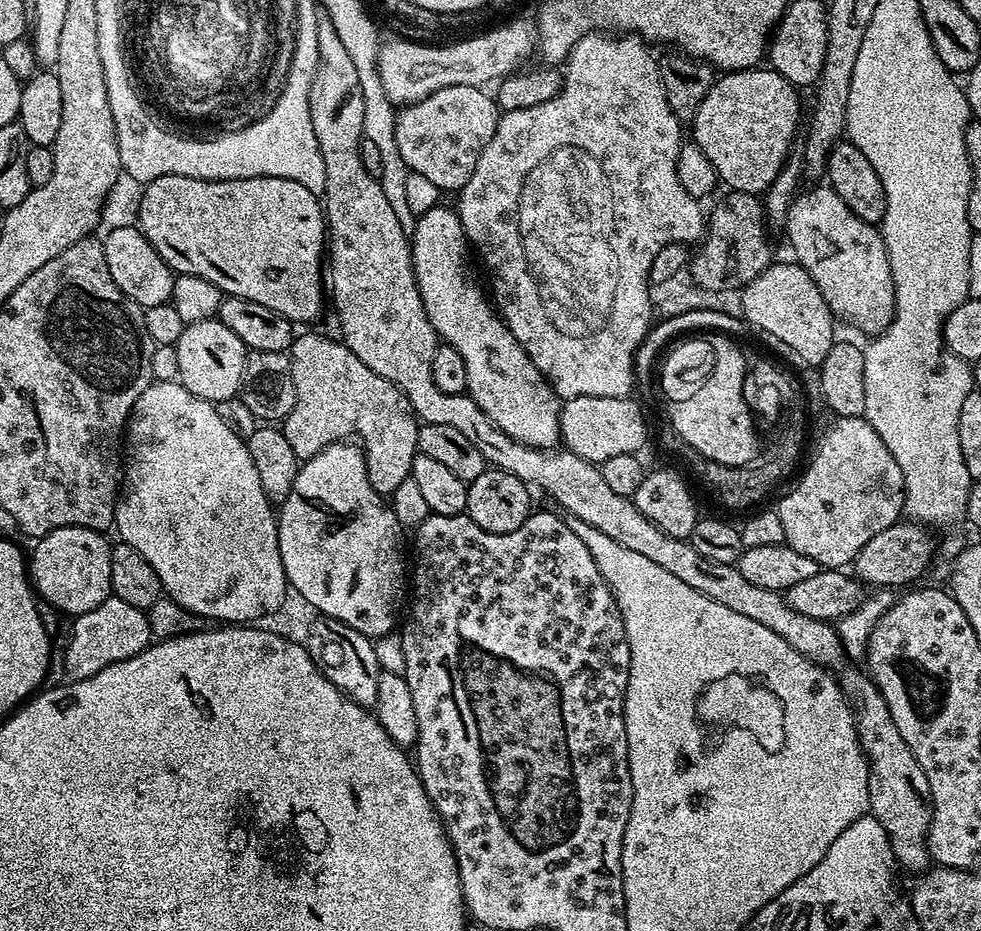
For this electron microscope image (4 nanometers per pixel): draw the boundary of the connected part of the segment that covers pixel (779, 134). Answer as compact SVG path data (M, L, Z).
M757 66L755 68L744 68L741 72L724 72L723 75L720 77L713 79L712 81L712 89L708 91L706 94L706 98L702 98L702 102L698 106L698 114L694 114L694 118L690 121L690 128L692 128L692 136L691 139L694 141L694 143L699 146L699 148L702 150L702 154L706 154L706 158L710 158L710 163L714 166L714 170L716 171L717 177L721 181L724 180L726 183L728 183L727 187L731 189L731 191L734 192L745 192L746 194L754 194L755 196L760 196L761 194L764 194L768 187L771 186L771 183L774 182L775 178L777 178L779 172L784 169L784 159L788 157L788 153L792 150L792 139L801 131L802 128L802 122L800 126L800 96L801 93L797 91L797 89L787 80L786 78L782 78L782 74L778 74L777 72L772 71L771 67L768 66Z

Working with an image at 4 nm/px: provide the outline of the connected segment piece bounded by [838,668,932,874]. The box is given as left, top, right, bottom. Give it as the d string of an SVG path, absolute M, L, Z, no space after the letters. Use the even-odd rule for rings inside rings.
M844 668L838 672L838 683L844 697L852 705L856 718L856 733L868 760L868 812L882 822L882 830L890 838L890 850L894 850L897 865L908 872L920 874L929 867L928 831L932 821L930 782L918 766L918 758L910 754L910 746L898 734L894 718L876 688L871 676L856 668Z

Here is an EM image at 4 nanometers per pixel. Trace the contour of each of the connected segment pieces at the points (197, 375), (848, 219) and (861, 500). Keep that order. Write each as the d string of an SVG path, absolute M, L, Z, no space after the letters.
M218 318L194 322L182 330L182 338L176 343L178 354L178 382L190 394L213 404L231 400L239 393L242 382L242 370L246 366L249 349L244 347L238 334L226 330Z
M830 186L824 188L812 188L809 192L801 191L796 196L789 208L786 233L788 232L788 240L792 243L792 252L795 263L800 264L810 274L810 278L814 278L814 282L818 286L818 290L822 290L822 298L826 298L826 302L830 306L833 317L845 320L848 324L853 324L860 332L865 332L865 337L871 338L879 336L881 332L885 332L892 324L892 318L896 314L896 283L892 277L890 270L890 258L886 250L886 242L884 241L884 233L877 225L862 222L862 218L858 218L858 214L854 214L854 210L850 210L850 206L846 206L846 202L842 202L842 198L838 198L838 194Z
M841 416L831 422L833 424L816 444L816 453L808 469L799 473L800 481L774 504L774 510L778 518L782 518L784 543L798 550L798 554L814 558L821 569L840 570L853 563L870 538L901 519L904 512L904 479L898 462L894 462L894 454L886 450L886 442L878 438L878 430L874 430L874 426L870 426L863 416Z

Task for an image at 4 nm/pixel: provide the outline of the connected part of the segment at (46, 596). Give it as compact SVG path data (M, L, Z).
M66 526L65 528L59 528L50 534L39 537L39 539L33 543L36 545L33 546L32 556L30 552L30 559L26 564L26 571L30 577L30 583L34 589L35 595L41 600L50 602L50 606L54 606L59 613L67 614L67 612L69 612L69 617L72 618L81 616L90 610L94 610L98 606L102 606L102 602L106 602L106 598L112 595L112 583L110 582L110 558L112 557L112 544L110 543L110 540L107 540L108 538L109 537L105 535L105 533L95 532L89 528L83 528L82 526Z

